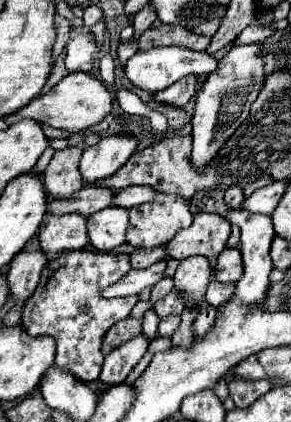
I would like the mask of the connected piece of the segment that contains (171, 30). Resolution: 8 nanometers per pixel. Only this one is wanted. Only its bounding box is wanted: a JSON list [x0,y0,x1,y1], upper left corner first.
[139,24,209,50]

